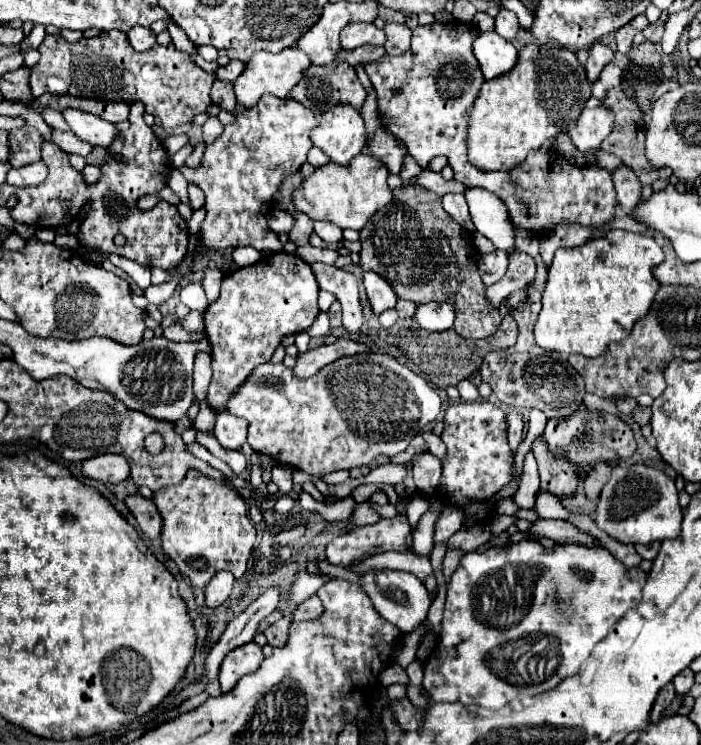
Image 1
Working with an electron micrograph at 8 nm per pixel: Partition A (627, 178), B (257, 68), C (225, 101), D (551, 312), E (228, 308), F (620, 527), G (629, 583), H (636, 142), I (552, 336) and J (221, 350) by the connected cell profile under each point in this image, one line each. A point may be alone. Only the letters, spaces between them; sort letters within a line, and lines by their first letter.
A
B
C
D I
E J
F
G
H

